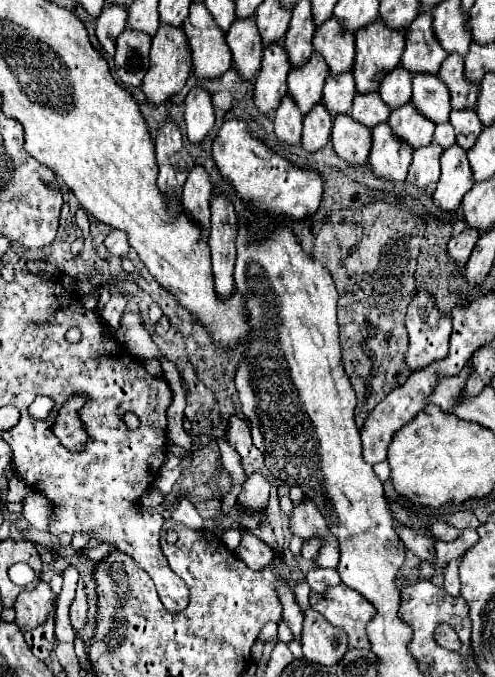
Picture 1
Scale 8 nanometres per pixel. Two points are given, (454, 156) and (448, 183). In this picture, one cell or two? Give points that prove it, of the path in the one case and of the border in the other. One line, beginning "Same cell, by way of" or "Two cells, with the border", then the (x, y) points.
Same cell, by way of (448, 170)

